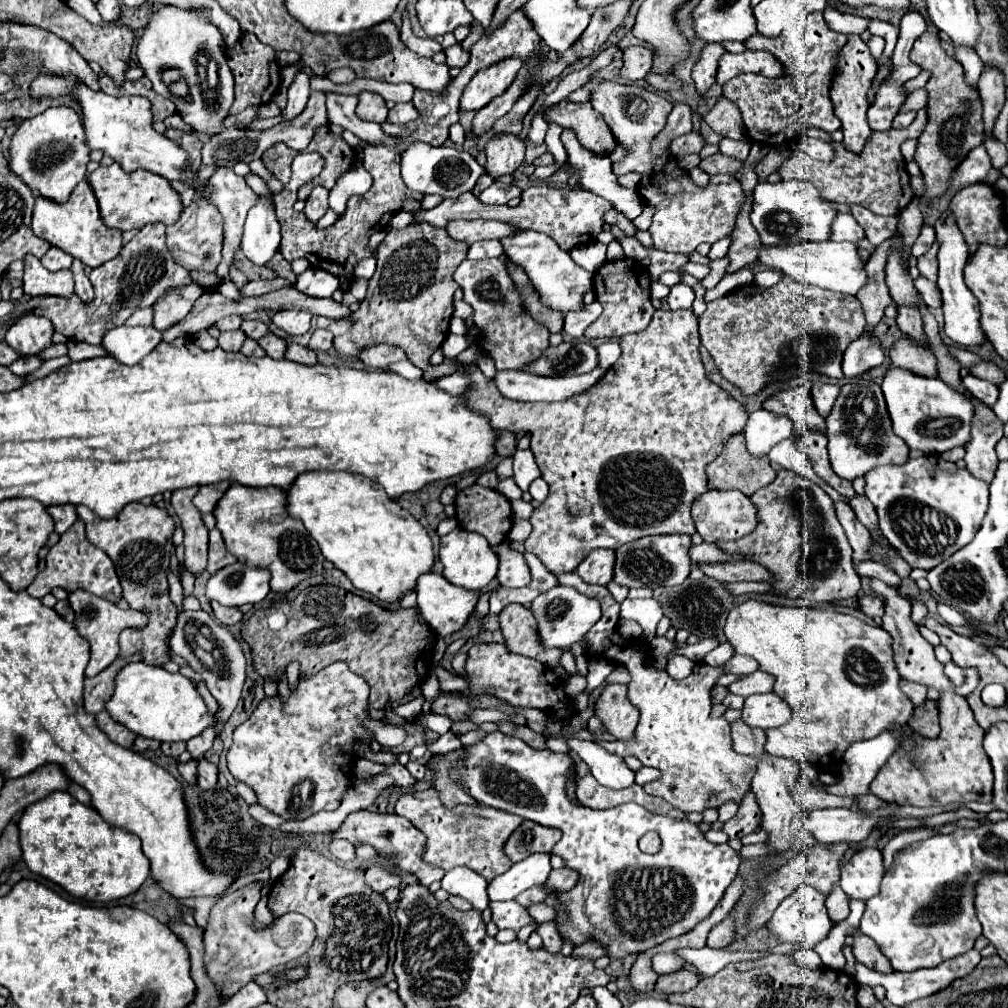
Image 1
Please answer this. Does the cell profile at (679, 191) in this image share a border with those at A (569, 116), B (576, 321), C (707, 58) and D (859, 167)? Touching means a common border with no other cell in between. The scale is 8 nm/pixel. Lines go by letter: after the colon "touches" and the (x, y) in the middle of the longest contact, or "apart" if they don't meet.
A: touches (604, 121)
B: apart
C: apart
D: apart

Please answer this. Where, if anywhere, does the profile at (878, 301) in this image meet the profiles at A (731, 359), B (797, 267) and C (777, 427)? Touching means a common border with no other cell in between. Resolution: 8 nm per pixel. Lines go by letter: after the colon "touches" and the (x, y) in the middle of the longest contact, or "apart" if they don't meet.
A: touches (862, 312)
B: touches (867, 277)
C: apart

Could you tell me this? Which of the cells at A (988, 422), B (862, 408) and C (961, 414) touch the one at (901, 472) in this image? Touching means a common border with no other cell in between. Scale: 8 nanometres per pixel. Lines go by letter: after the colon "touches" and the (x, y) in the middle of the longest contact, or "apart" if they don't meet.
A: touches (977, 476)
B: touches (887, 464)
C: touches (932, 454)

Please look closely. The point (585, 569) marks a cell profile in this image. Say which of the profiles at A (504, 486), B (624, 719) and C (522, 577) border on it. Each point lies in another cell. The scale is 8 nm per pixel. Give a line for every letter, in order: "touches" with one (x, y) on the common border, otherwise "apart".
A: apart
B: apart
C: apart

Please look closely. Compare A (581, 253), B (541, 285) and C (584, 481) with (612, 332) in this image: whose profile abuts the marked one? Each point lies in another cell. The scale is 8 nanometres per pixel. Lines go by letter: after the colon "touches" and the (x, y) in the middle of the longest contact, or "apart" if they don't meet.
A: touches (599, 266)
B: touches (592, 281)
C: touches (641, 330)

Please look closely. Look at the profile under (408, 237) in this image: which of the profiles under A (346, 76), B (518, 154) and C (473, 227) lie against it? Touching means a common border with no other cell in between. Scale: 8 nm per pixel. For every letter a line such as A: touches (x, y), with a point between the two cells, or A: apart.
A: apart
B: apart
C: touches (455, 238)

